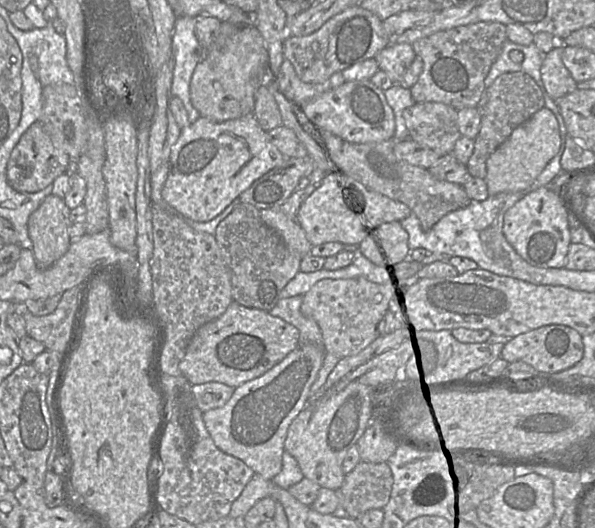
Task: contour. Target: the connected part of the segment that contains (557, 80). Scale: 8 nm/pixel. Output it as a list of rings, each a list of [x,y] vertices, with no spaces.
[[[560,43],[545,54],[541,66],[541,78],[545,89],[555,101],[577,89],[577,82],[562,62],[563,45]]]

